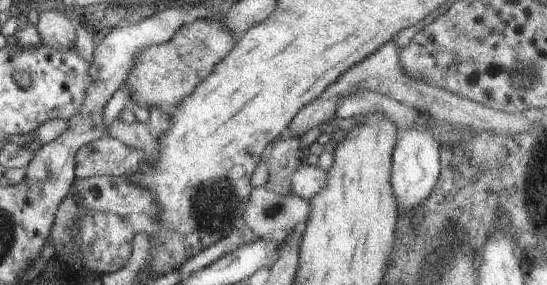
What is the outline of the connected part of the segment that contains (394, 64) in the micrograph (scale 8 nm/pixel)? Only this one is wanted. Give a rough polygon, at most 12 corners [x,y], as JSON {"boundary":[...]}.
{"boundary":[[392,39],[343,71],[283,134],[302,135],[359,90],[434,120],[500,135],[526,131],[517,113],[442,91],[403,73]]}

